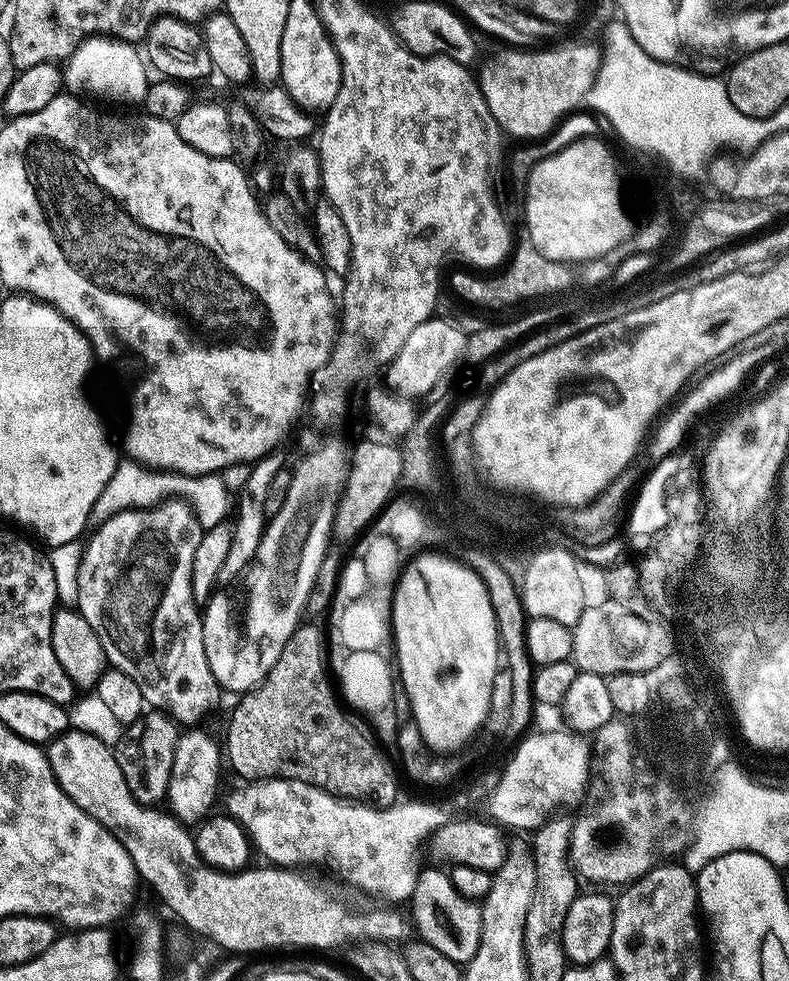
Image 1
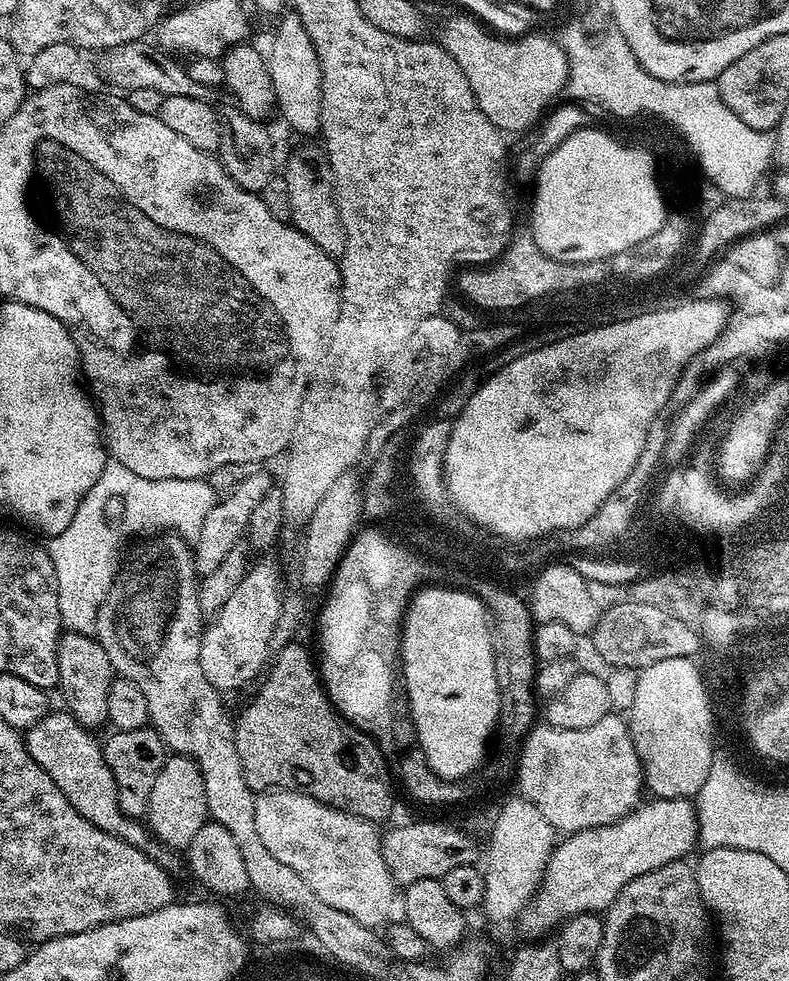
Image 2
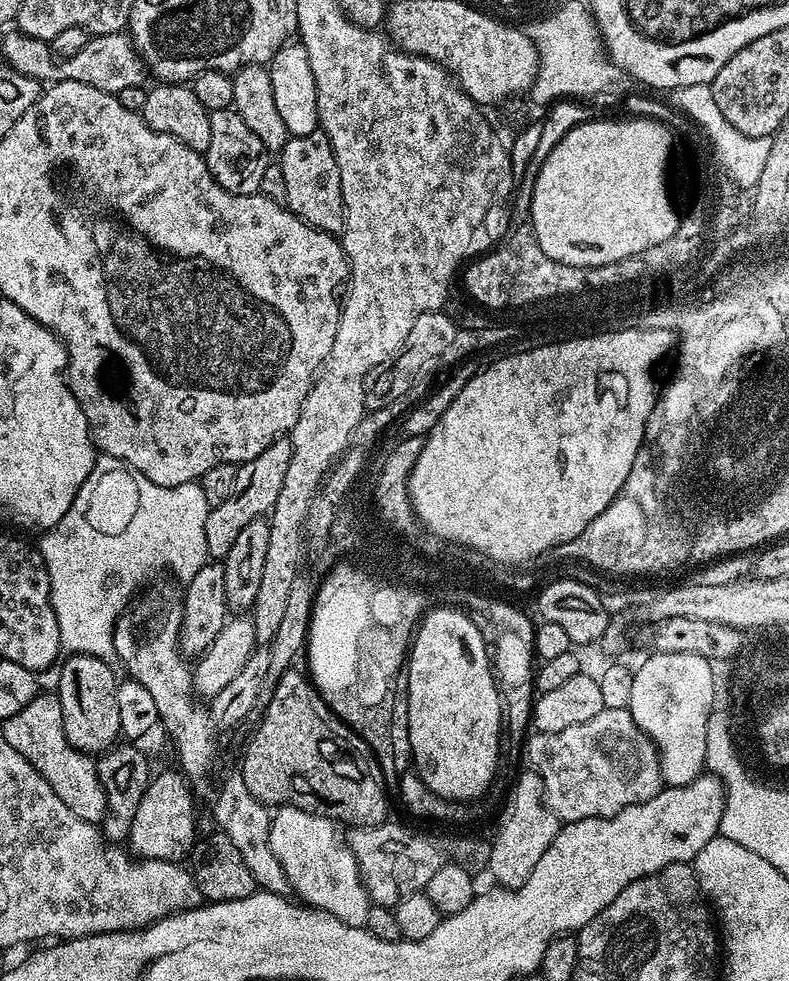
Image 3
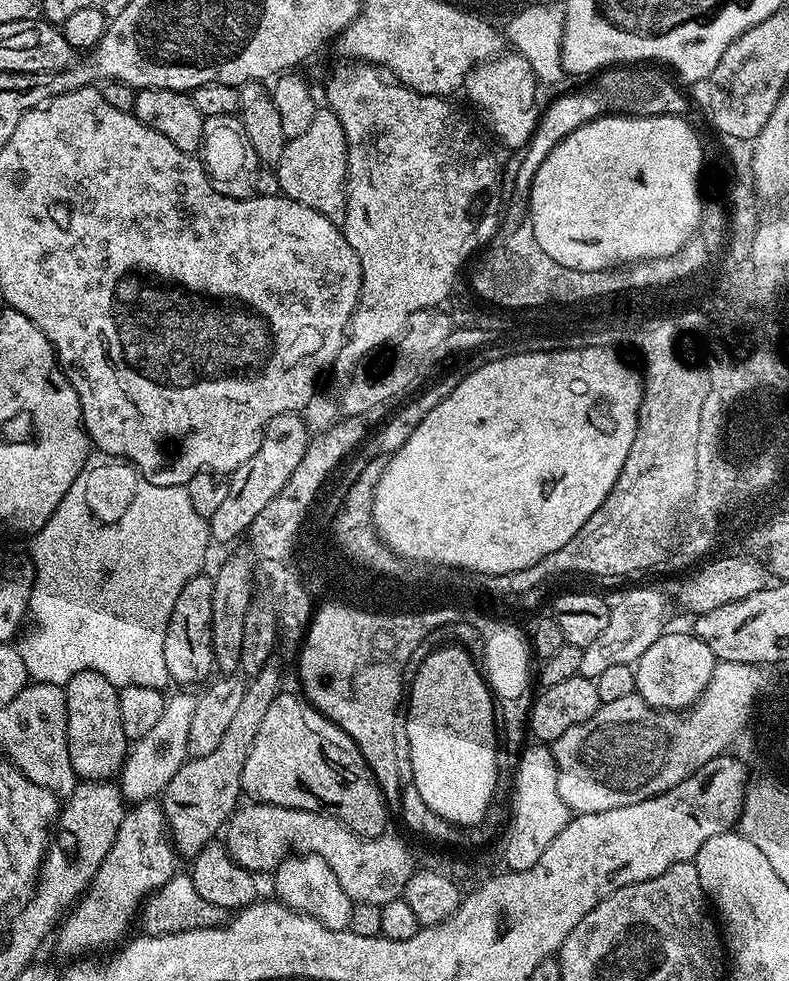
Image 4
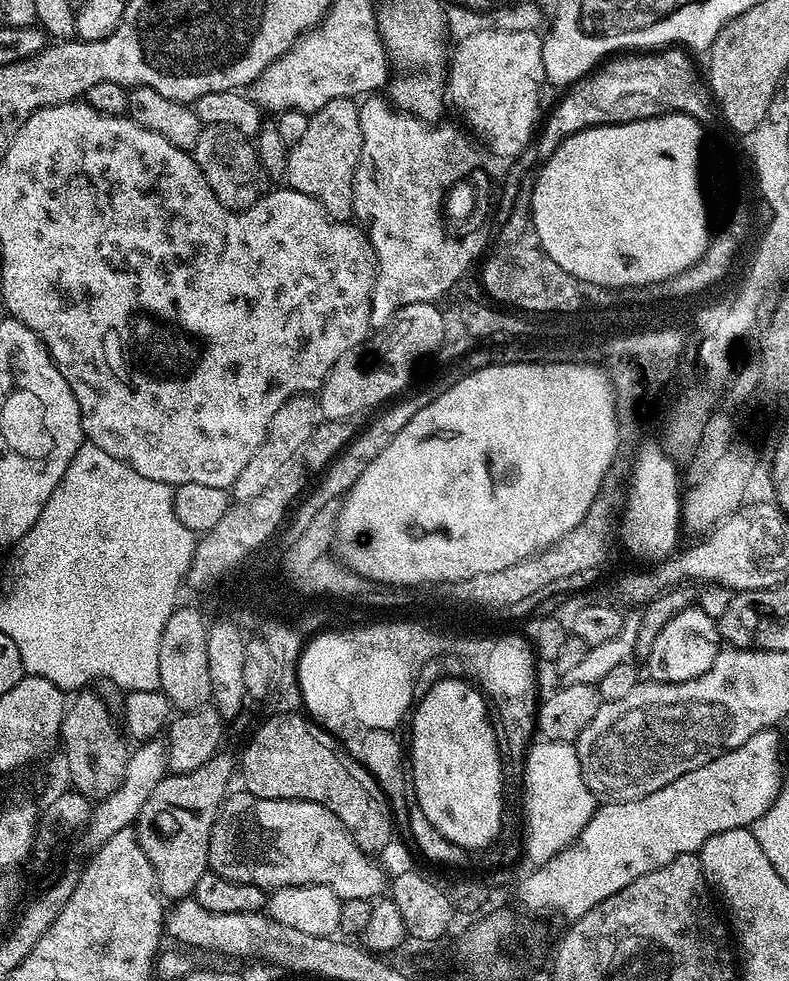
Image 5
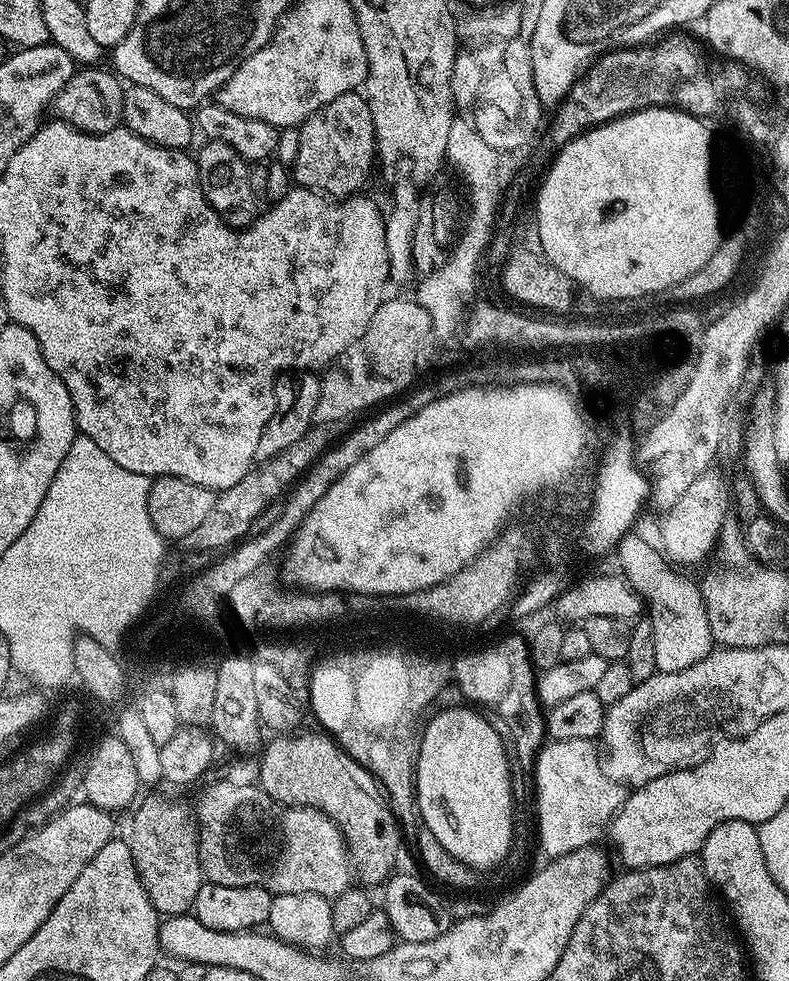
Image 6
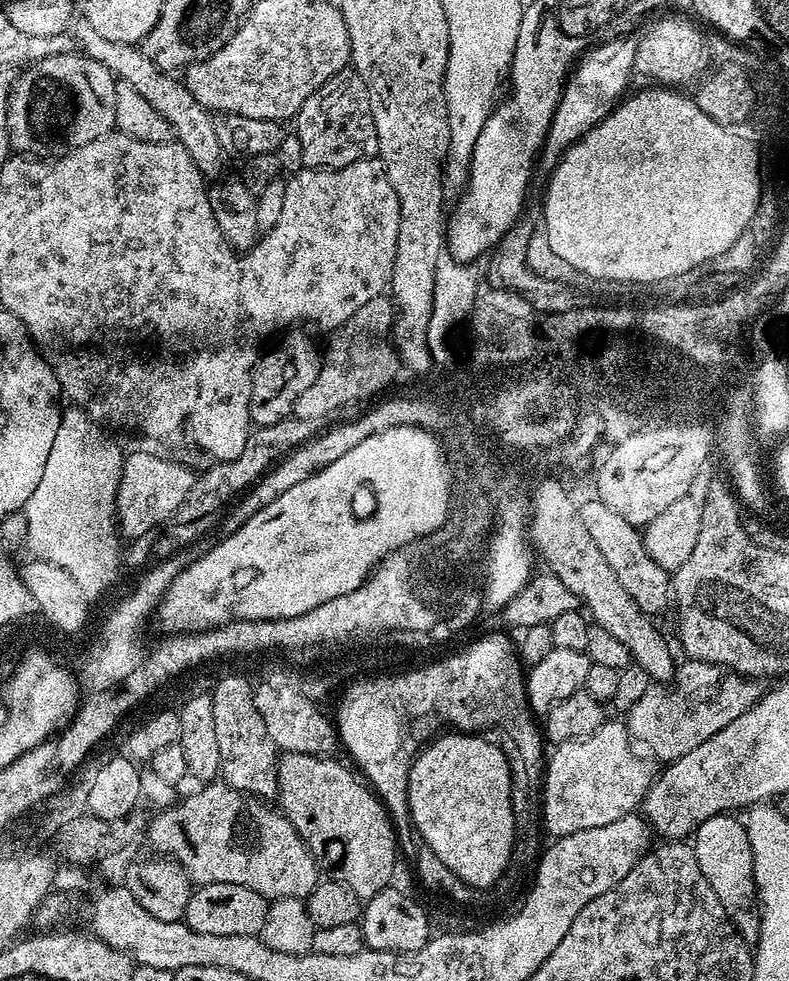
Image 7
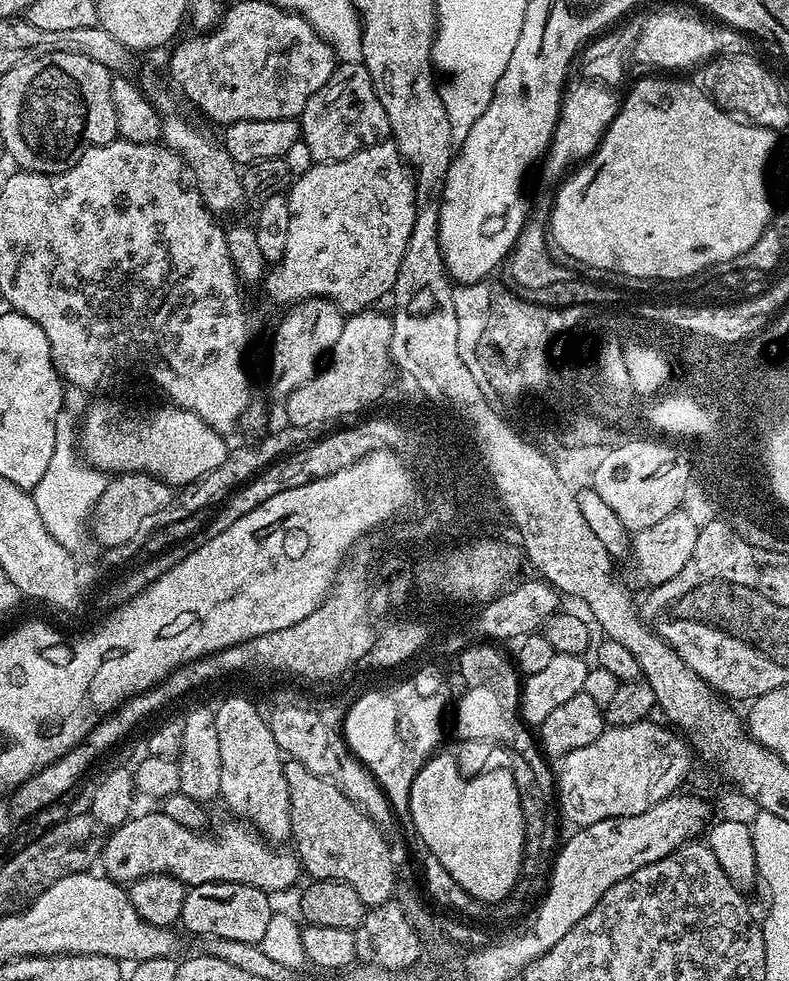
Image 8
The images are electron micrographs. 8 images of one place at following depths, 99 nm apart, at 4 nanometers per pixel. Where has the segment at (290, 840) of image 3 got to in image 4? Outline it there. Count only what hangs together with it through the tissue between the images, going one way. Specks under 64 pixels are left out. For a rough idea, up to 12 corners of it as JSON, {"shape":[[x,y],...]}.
{"shape":[[289,855],[274,896],[330,930],[354,902],[322,858]]}

